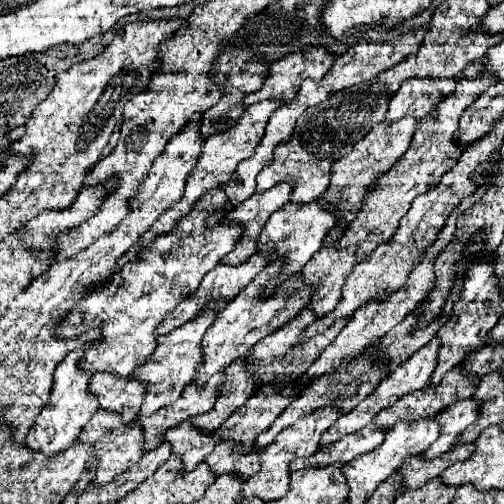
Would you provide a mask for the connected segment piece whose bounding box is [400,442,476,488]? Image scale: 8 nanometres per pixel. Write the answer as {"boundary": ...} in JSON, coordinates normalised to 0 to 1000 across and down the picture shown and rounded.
{"boundary":[[[940,877],[909,881],[905,889],[881,897],[861,913],[845,913],[837,901],[821,901],[817,909],[810,909],[810,917],[802,917],[802,925],[794,925],[794,940],[802,944],[802,968],[837,968],[849,952],[877,940],[901,917],[929,909],[940,889]]]}

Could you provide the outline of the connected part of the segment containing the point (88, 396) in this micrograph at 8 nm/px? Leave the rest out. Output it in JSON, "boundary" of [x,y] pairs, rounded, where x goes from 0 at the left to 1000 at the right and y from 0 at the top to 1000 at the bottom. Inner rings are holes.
{"boundary":[[[187,675],[187,679],[175,679],[175,683],[143,694],[119,718],[119,726],[111,726],[99,794],[87,802],[83,817],[67,829],[67,841],[60,845],[56,865],[52,865],[52,881],[60,889],[79,893],[91,905],[107,905],[107,901],[131,893],[155,869],[159,853],[171,845],[171,837],[183,829],[183,821],[194,813],[190,786],[175,774],[175,758],[179,758],[183,742],[175,742],[175,734],[167,734],[159,726],[159,710],[167,710],[167,694],[175,694],[175,687],[194,687],[194,683],[198,683],[198,675]]]}

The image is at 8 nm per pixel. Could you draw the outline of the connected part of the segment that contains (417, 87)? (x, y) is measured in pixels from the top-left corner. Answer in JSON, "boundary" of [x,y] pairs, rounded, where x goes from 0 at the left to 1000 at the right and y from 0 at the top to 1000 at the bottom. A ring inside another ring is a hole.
{"boundary":[[[810,155],[778,190],[766,242],[790,238],[798,230],[841,234],[865,210],[865,202],[897,187],[901,175],[901,155]]]}

